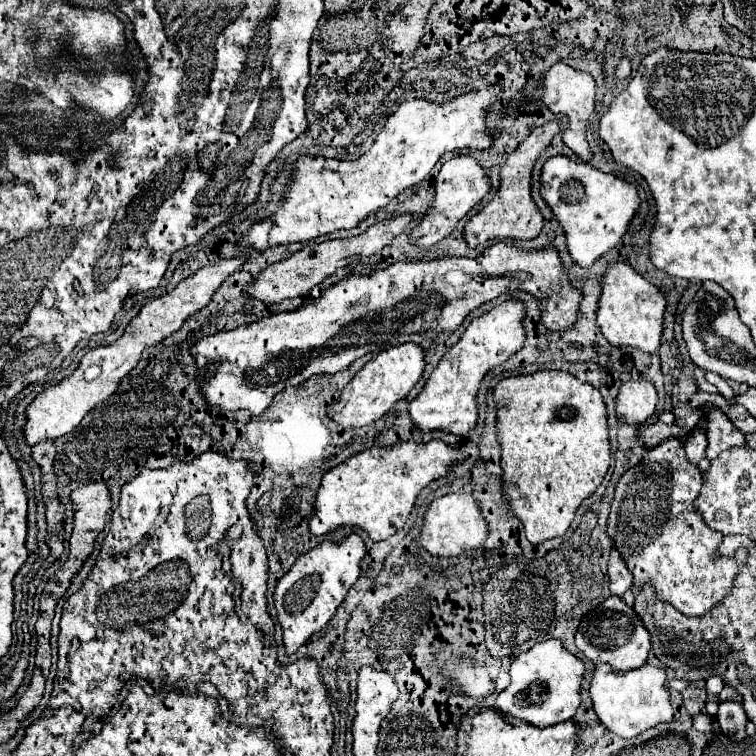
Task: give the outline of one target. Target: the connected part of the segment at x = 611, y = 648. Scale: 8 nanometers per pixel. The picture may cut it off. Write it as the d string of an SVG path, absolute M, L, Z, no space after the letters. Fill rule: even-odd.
M609 596L599 604L599 608L581 620L575 634L575 646L595 664L611 664L617 670L633 670L647 662L651 652L651 634L631 606L627 606L619 596Z

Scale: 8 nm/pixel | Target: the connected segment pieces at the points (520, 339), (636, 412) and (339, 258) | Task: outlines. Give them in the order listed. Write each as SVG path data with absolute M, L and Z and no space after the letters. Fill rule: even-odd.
M509 298L469 324L461 340L449 348L419 396L409 404L409 414L421 432L447 430L457 436L467 436L477 426L479 386L491 368L503 364L523 348L527 338L525 316L525 302Z
M633 378L625 382L617 396L617 418L627 424L643 426L657 408L657 390L645 378Z
M405 212L405 214L395 214L393 218L385 218L385 220L377 220L369 230L365 230L359 236L353 238L341 238L341 240L327 240L327 242L309 242L303 246L303 250L295 252L293 256L289 256L283 262L271 264L267 266L257 280L249 286L249 296L263 300L263 302L281 302L285 298L295 298L295 296L303 296L307 294L311 288L319 286L327 276L335 274L335 270L347 268L353 260L363 258L363 256L371 256L381 252L387 244L391 244L401 232L405 232L411 224L413 224L413 214Z

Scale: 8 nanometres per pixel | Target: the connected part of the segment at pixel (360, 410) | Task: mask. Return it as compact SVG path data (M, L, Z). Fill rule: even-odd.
M405 342L383 350L379 356L369 360L355 378L343 388L337 402L329 404L327 414L343 428L367 426L387 414L399 400L403 400L411 388L419 382L425 370L425 350L415 342Z

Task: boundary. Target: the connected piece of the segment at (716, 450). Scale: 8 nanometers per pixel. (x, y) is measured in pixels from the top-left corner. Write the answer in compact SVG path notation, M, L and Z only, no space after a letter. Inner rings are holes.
M707 410L707 418L709 418L709 426L707 426L707 458L715 460L721 452L733 448L733 446L745 446L745 434L739 432L731 420L719 410Z

